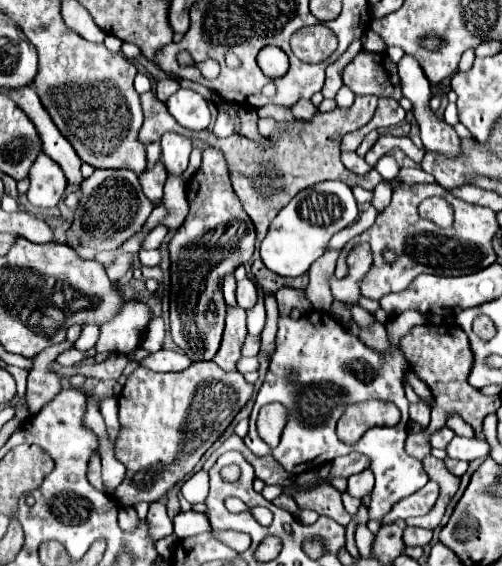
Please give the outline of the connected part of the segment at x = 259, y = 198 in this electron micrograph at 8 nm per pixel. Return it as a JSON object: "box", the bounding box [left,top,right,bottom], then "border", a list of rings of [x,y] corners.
{"box":[139,92,387,242],"border":[[[153,92],[141,94],[141,106],[143,106],[143,128],[139,130],[139,142],[141,144],[151,144],[151,142],[159,142],[161,136],[165,132],[177,132],[181,136],[187,136],[191,140],[201,140],[213,148],[217,148],[219,152],[223,152],[227,166],[229,166],[229,174],[231,174],[231,184],[235,194],[239,196],[245,212],[249,214],[249,218],[255,224],[257,230],[257,242],[261,242],[269,230],[269,220],[273,220],[279,210],[283,206],[287,206],[287,202],[301,190],[315,186],[317,182],[325,182],[325,180],[341,180],[345,184],[353,186],[361,186],[365,190],[373,190],[379,182],[387,182],[383,180],[375,170],[371,170],[365,176],[357,176],[353,172],[349,172],[339,158],[339,144],[343,134],[353,132],[361,126],[365,126],[371,118],[373,112],[377,108],[377,96],[355,96],[353,106],[349,108],[335,108],[329,114],[317,112],[311,120],[297,120],[291,114],[291,108],[283,108],[269,104],[259,108],[257,114],[259,117],[269,117],[277,122],[285,122],[295,124],[295,132],[273,132],[267,140],[271,140],[271,148],[259,148],[255,142],[233,134],[229,138],[217,138],[213,132],[209,130],[187,130],[183,126],[177,124],[177,120],[167,112],[167,106],[163,102],[159,102],[155,98]]]}

